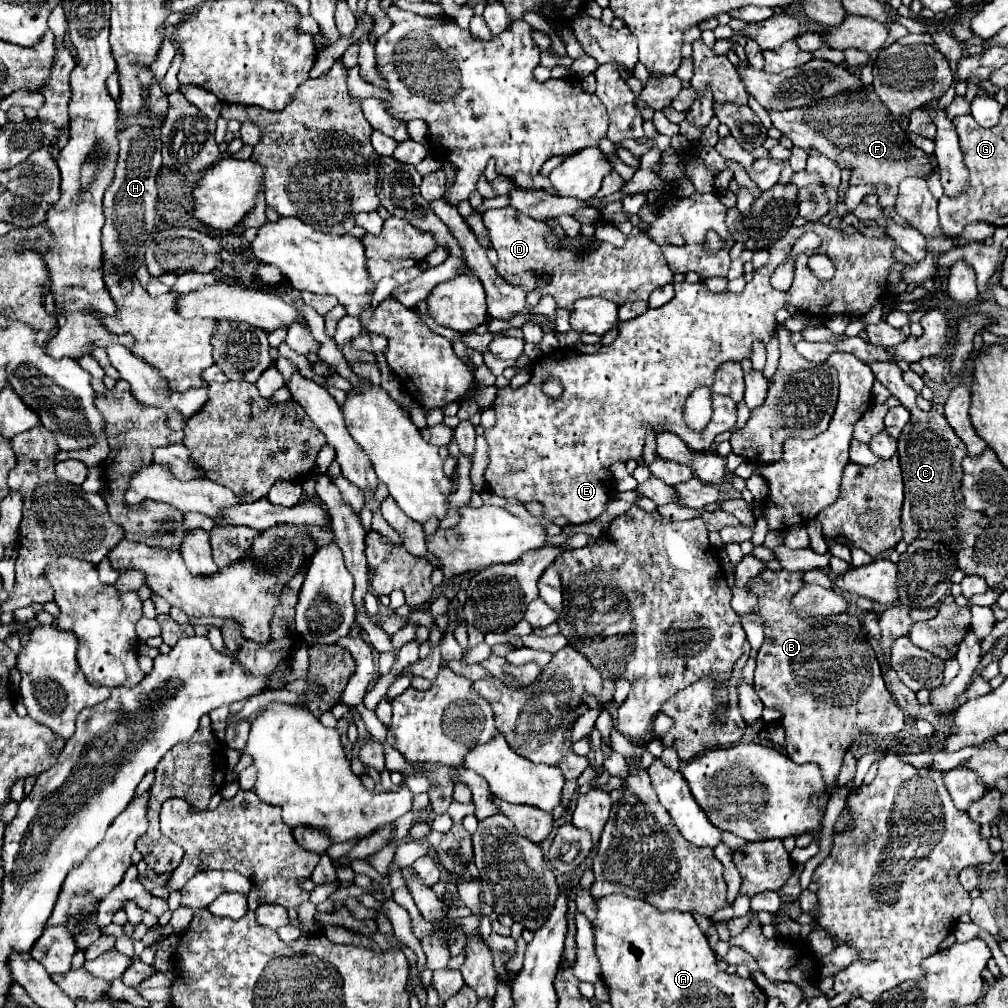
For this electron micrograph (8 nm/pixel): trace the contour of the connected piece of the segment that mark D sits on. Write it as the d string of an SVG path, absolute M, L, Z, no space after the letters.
M512 207L484 211L482 221L488 231L492 247L498 251L496 273L502 279L508 279L508 283L516 283L516 287L524 289L526 293L538 291L540 297L552 295L556 305L562 309L568 309L568 311L572 311L576 299L584 299L584 297L604 297L608 301L614 301L616 305L622 305L626 301L636 301L636 299L646 301L654 289L672 283L672 277L674 277L674 273L666 265L666 259L664 259L660 247L648 237L646 231L640 231L638 235L628 235L624 247L614 247L610 243L598 243L598 247L578 251L578 249L564 249L562 245L548 247L548 243L546 243L546 227L548 225L544 221L536 221L526 215L520 215Z

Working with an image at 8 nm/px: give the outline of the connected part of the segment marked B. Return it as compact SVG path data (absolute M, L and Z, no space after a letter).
M770 571L756 575L750 583L750 589L758 597L756 613L766 619L766 641L762 643L756 657L756 673L754 685L756 693L762 699L764 707L778 709L782 715L782 727L786 729L787 756L797 764L818 763L826 793L834 795L838 773L842 767L842 757L846 753L844 747L850 747L854 737L860 731L870 731L874 735L896 735L904 729L904 713L888 693L884 679L880 675L880 665L876 661L874 649L866 641L866 635L860 627L860 619L852 613L840 613L832 617L814 617L814 619L798 619L790 607L792 595L802 587L802 573L790 571Z

